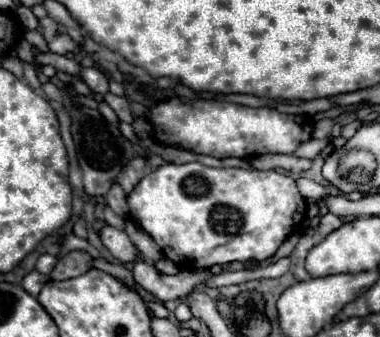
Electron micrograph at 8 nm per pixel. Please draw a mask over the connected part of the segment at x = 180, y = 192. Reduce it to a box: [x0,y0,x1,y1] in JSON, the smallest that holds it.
[127,162,307,270]

